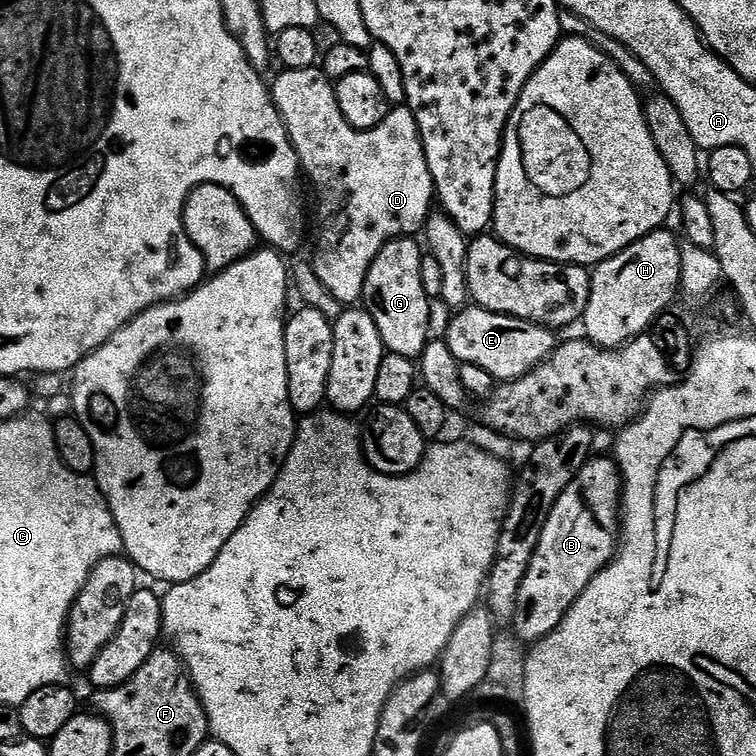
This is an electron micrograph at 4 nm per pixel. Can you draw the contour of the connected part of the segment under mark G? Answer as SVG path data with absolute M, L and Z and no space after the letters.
M412 238L391 240L374 258L364 279L362 307L374 318L385 349L416 360L428 345L432 328L433 301L422 286L422 262L425 253Z

